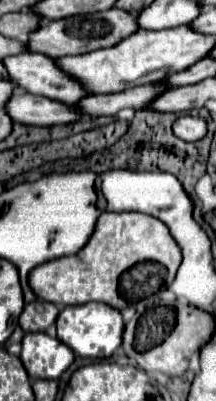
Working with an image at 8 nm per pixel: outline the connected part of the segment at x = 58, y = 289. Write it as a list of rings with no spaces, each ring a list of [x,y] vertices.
[[[102,212],[86,246],[74,254],[50,260],[30,272],[34,294],[52,304],[104,302],[116,310],[136,306],[148,296],[168,288],[176,276],[182,254],[168,226],[140,212]]]

